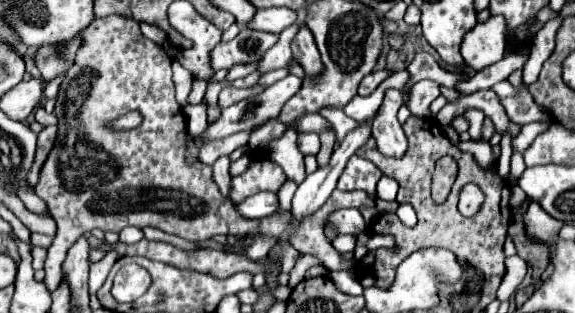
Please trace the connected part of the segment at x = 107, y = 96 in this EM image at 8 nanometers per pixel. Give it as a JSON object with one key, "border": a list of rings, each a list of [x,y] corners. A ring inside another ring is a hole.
{"border":[[[107,16],[95,18],[89,28],[83,32],[85,44],[81,52],[75,56],[75,64],[67,70],[57,104],[55,116],[59,120],[57,140],[41,168],[39,182],[35,186],[37,196],[41,196],[51,216],[57,222],[57,234],[53,244],[49,246],[49,256],[45,262],[45,286],[49,292],[57,288],[61,282],[61,264],[65,254],[77,234],[89,232],[93,228],[101,228],[105,232],[121,232],[125,226],[155,226],[163,232],[181,236],[193,242],[205,242],[213,236],[245,236],[245,234],[265,234],[273,238],[281,238],[285,230],[293,226],[291,210],[275,212],[267,218],[245,218],[237,212],[237,204],[225,198],[219,186],[213,180],[213,168],[195,160],[187,164],[187,122],[181,106],[175,100],[175,86],[171,80],[171,56],[163,50],[163,46],[141,36],[139,22],[123,18],[123,16]],[[127,112],[141,112],[143,122],[131,130],[113,130],[111,122]]]}

